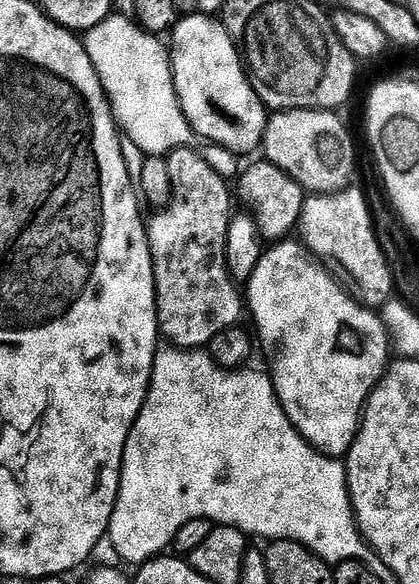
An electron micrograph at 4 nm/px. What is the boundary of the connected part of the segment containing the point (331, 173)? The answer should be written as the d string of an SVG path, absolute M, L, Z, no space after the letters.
M285 109L273 112L264 132L263 156L286 171L286 175L293 177L309 194L337 193L339 189L349 188L351 181L348 180L356 165L356 149L352 146L352 137L347 127L336 116L335 112L327 109Z

